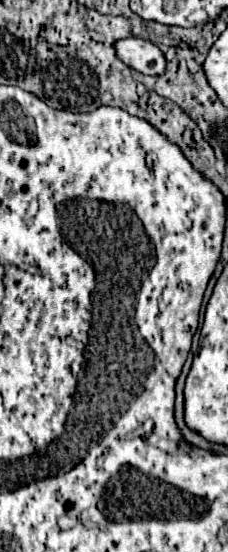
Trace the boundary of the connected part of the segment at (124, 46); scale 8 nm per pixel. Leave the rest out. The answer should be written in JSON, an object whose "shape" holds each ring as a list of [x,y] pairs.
{"shape":[[[128,37],[116,41],[116,55],[132,69],[144,75],[162,75],[166,71],[164,53],[146,39]]]}

